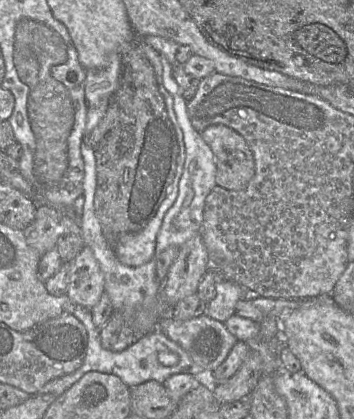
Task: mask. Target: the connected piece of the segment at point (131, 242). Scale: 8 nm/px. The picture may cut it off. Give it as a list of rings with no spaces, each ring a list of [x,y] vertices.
[[[177,162],[173,183],[154,218],[141,231],[125,234],[116,243],[114,251],[122,264],[138,267],[155,258],[157,235],[166,213],[178,196],[178,184],[182,172],[183,166]]]

